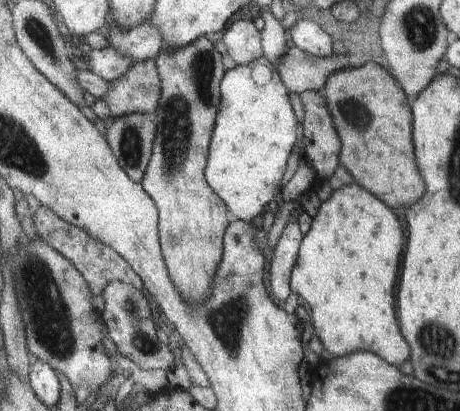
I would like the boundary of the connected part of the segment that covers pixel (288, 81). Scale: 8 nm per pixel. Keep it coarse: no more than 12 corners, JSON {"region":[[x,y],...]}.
{"region":[[292,45],[279,75],[290,92],[322,90],[333,72],[353,67],[346,55],[314,56]]}

